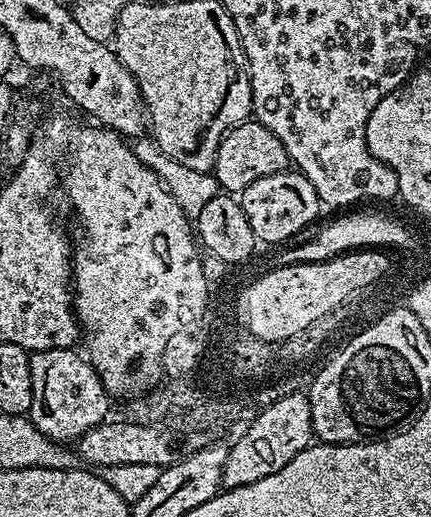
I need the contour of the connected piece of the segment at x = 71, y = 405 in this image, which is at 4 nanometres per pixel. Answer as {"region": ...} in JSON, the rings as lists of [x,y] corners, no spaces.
{"region":[[[73,348],[43,350],[30,355],[33,397],[27,413],[33,425],[49,440],[80,441],[86,432],[106,423],[111,397],[97,371],[80,351]]]}

